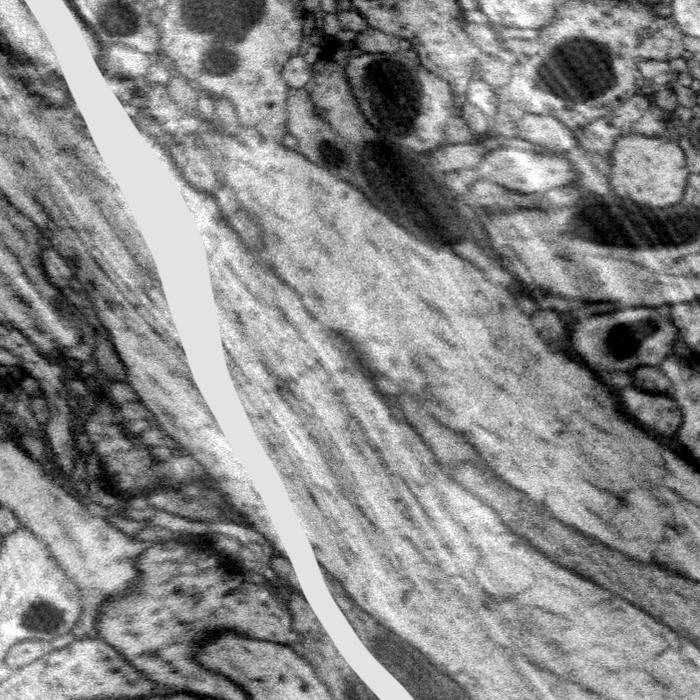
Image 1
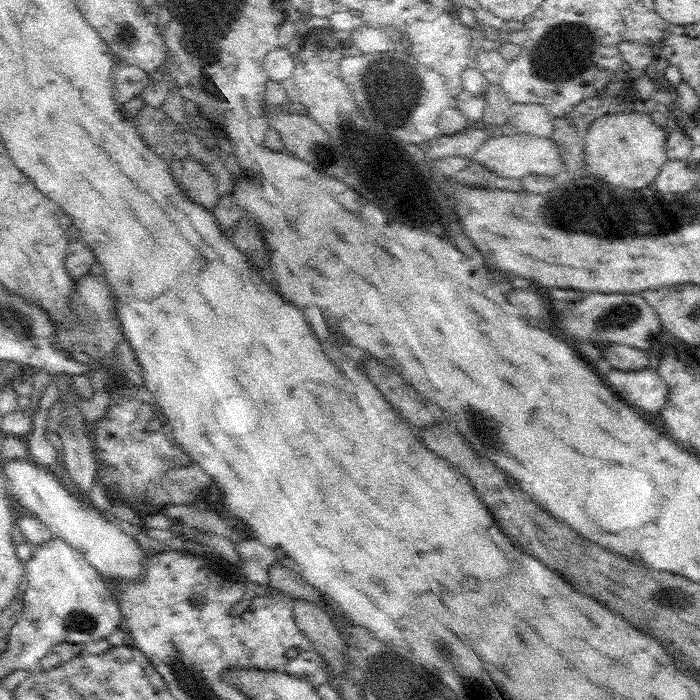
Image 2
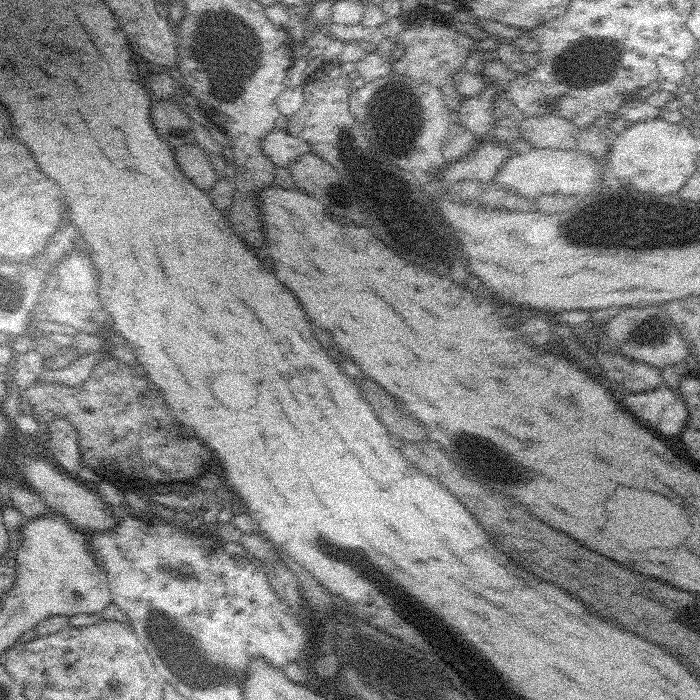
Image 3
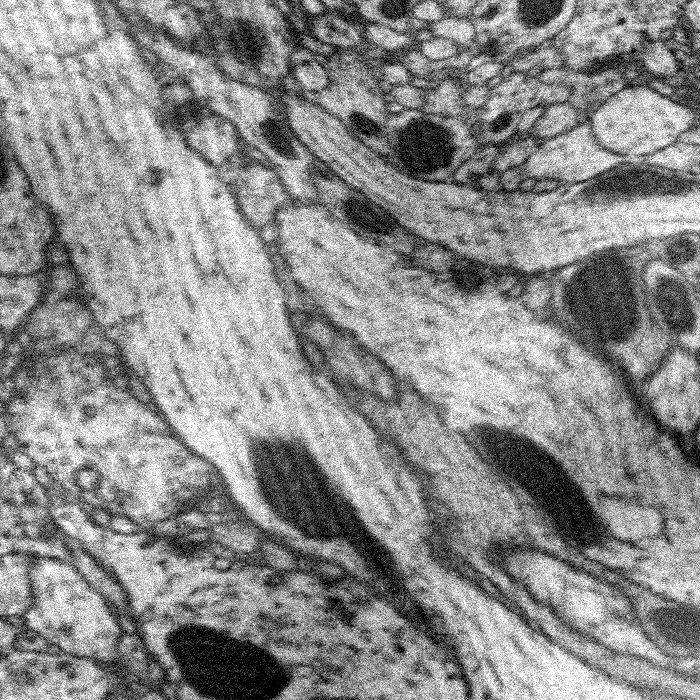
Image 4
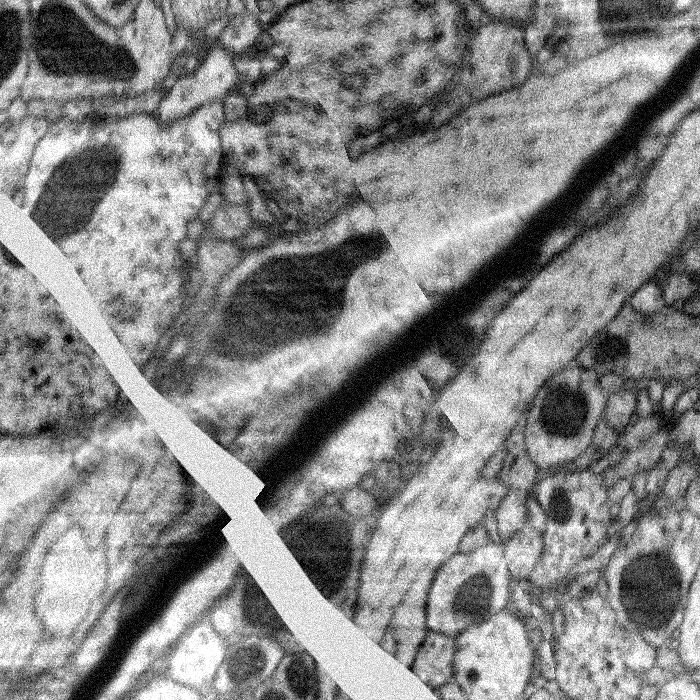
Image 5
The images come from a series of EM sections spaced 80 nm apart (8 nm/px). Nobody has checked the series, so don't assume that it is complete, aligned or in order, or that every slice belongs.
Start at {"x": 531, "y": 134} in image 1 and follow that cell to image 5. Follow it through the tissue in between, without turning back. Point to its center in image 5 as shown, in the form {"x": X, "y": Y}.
{"x": 519, "y": 556}

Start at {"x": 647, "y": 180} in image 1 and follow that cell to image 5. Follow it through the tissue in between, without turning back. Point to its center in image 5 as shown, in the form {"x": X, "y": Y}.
{"x": 491, "y": 664}

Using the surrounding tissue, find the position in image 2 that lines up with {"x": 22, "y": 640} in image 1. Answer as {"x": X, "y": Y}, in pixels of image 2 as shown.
{"x": 61, "y": 638}

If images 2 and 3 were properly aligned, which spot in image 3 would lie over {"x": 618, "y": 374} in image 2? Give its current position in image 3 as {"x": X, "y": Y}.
{"x": 632, "y": 396}

